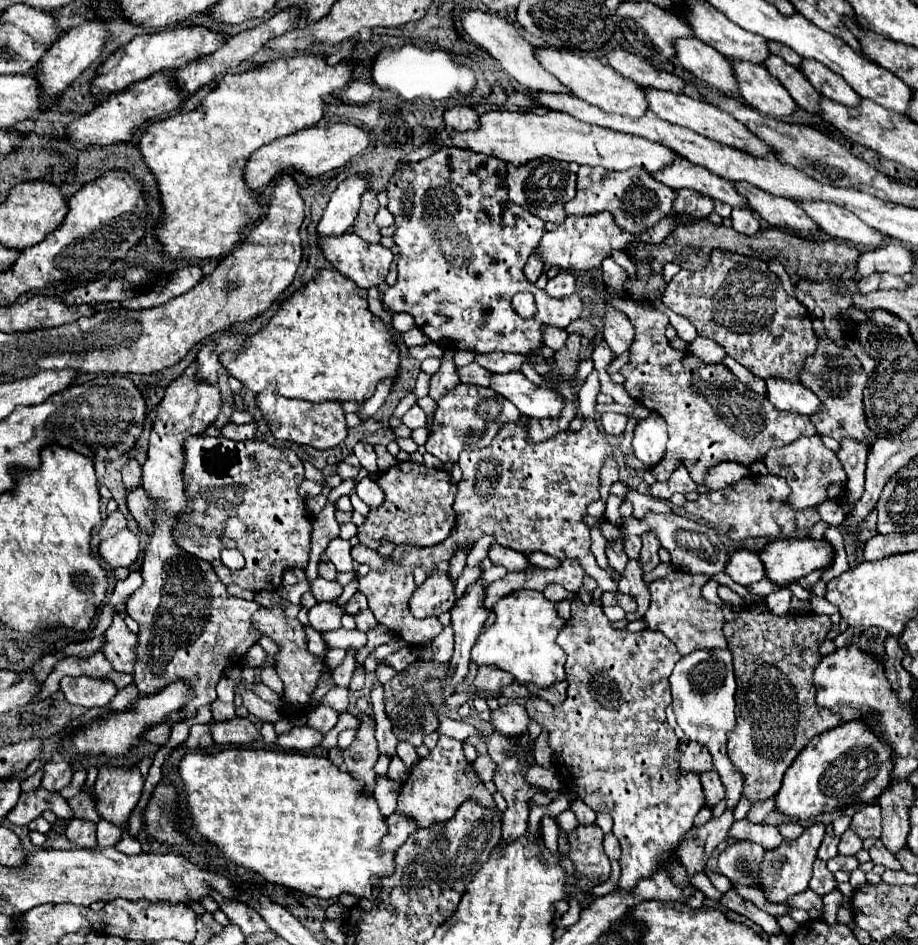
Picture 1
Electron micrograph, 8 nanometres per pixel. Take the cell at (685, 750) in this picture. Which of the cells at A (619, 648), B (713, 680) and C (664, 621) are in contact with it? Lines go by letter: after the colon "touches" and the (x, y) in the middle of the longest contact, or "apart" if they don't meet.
A: touches (677, 764)
B: touches (706, 748)
C: apart

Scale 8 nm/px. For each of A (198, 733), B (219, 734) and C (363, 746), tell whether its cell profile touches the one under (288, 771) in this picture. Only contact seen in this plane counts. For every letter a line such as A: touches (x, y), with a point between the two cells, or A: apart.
A: touches (198, 751)
B: touches (239, 745)
C: touches (358, 780)

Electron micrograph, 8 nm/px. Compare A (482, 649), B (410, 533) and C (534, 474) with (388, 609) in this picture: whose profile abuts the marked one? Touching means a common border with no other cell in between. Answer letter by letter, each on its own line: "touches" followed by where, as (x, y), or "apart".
A: apart
B: apart
C: touches (391, 568)

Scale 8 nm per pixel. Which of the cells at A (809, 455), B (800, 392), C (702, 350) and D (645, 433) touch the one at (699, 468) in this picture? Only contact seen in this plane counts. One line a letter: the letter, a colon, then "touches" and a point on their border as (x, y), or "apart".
A: touches (789, 444)
B: touches (784, 409)
C: touches (701, 360)
D: touches (667, 435)

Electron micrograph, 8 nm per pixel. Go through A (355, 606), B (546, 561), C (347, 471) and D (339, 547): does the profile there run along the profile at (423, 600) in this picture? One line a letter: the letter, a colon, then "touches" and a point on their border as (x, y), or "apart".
A: apart
B: apart
C: apart
D: apart

